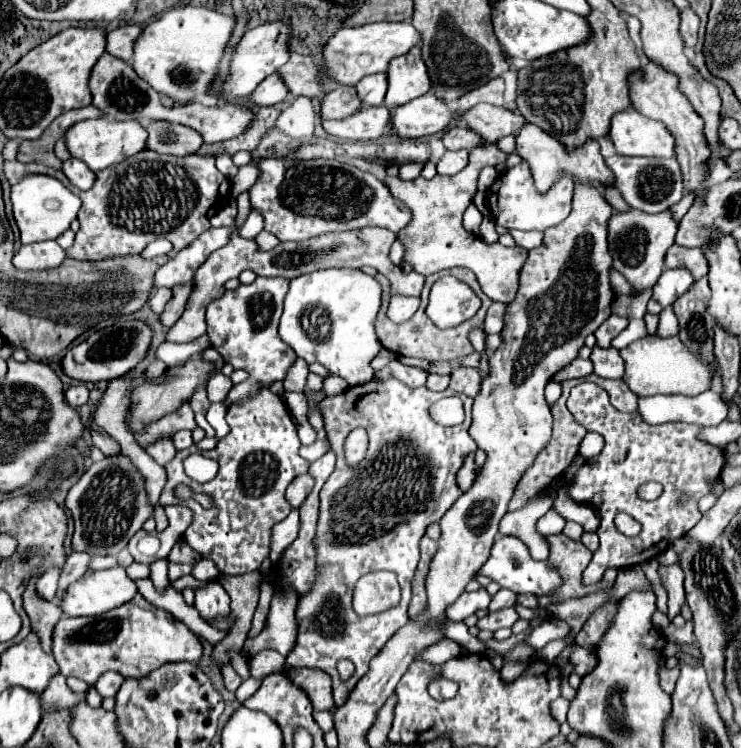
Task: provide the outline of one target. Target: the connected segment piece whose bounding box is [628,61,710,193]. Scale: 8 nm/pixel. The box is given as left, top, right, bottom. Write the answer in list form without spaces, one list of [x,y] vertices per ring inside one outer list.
[[[650,61],[642,69],[630,73],[628,87],[630,87],[632,107],[638,109],[642,115],[664,123],[668,127],[668,131],[674,135],[674,139],[676,139],[674,151],[676,151],[676,159],[682,167],[684,191],[698,193],[706,185],[704,163],[710,155],[710,149],[708,149],[706,139],[702,135],[702,125],[704,125],[702,117],[694,111],[692,103],[686,99],[686,95],[682,95],[682,91],[678,91],[678,75],[674,75],[672,71],[666,71],[662,65]]]

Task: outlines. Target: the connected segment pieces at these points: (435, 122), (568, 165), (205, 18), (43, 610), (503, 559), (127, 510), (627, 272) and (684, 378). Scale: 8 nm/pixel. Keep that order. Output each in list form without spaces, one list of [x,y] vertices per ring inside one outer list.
[[[430,93],[396,107],[390,117],[390,131],[402,139],[420,139],[442,133],[452,119],[454,111]]]
[[[526,123],[526,127],[522,127],[522,131],[516,135],[516,153],[530,165],[536,187],[542,193],[564,173],[576,177],[576,181],[612,183],[610,169],[606,167],[606,163],[600,155],[600,147],[598,147],[596,139],[588,139],[582,147],[576,147],[574,151],[566,151],[566,147],[562,143],[558,143],[552,135],[546,135],[546,131],[542,131],[540,127],[534,127],[532,123]]]
[[[174,7],[160,19],[148,23],[134,41],[134,71],[158,93],[170,95],[176,103],[188,103],[194,95],[206,93],[218,73],[222,49],[232,33],[234,17],[220,15],[206,7]]]
[[[30,579],[28,587],[24,591],[24,609],[30,617],[32,633],[38,635],[42,649],[46,653],[52,653],[52,629],[54,629],[56,621],[62,617],[62,611],[58,611],[56,603],[48,603],[48,601],[40,599],[34,591],[34,583],[36,583],[36,579]]]
[[[500,537],[496,539],[490,559],[482,565],[480,575],[490,577],[492,581],[496,581],[500,587],[512,589],[516,595],[520,593],[532,593],[532,595],[552,595],[560,585],[562,585],[562,577],[554,571],[554,567],[550,567],[548,561],[534,561],[526,549],[526,545],[516,539],[516,537]]]
[[[124,455],[106,457],[104,461],[88,467],[80,481],[70,489],[66,507],[74,515],[74,551],[100,555],[116,555],[120,549],[124,549],[130,537],[142,527],[148,517],[152,517],[154,511],[148,505],[142,477]]]
[[[624,211],[616,213],[608,221],[608,243],[610,255],[614,259],[614,269],[620,271],[632,285],[634,293],[640,293],[646,287],[652,287],[664,269],[664,255],[674,245],[674,235],[678,231],[678,221],[670,211],[648,215],[644,211]]]
[[[646,335],[644,339],[638,339],[624,347],[620,355],[626,365],[622,379],[638,397],[652,397],[656,394],[698,395],[710,389],[710,383],[716,375],[714,365],[706,363],[706,359],[698,359],[698,355],[690,355],[690,351],[686,351],[684,343],[678,337],[662,339]]]

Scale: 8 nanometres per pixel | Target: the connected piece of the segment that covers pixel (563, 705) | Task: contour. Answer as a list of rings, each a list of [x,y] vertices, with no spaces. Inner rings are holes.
[[[558,697],[558,699],[554,699],[554,703],[550,705],[550,709],[552,709],[552,715],[554,715],[554,719],[556,719],[558,723],[566,723],[568,705],[570,705],[570,701],[568,701],[568,699],[564,699],[564,697]]]

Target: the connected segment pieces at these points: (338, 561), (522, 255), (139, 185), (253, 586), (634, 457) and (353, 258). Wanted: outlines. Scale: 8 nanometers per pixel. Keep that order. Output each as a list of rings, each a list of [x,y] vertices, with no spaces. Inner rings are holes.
[[[388,377],[388,379],[372,379],[364,385],[350,387],[336,397],[326,397],[318,405],[318,411],[324,419],[324,431],[332,443],[332,449],[338,455],[338,461],[334,473],[328,477],[328,481],[320,491],[320,519],[318,519],[318,537],[316,537],[320,575],[318,581],[314,583],[314,589],[298,603],[296,609],[298,643],[294,651],[286,657],[286,667],[310,667],[310,669],[326,671],[332,677],[334,701],[338,707],[346,703],[352,687],[368,671],[370,659],[384,647],[386,639],[390,639],[402,625],[406,625],[408,621],[406,611],[412,599],[412,579],[420,559],[420,539],[424,537],[426,527],[430,523],[440,521],[442,515],[452,507],[452,503],[462,495],[456,483],[456,473],[464,465],[468,453],[478,449],[474,439],[468,435],[468,427],[472,421],[470,419],[472,399],[468,395],[460,395],[466,411],[466,419],[462,425],[442,427],[428,413],[430,405],[442,397],[444,393],[434,393],[426,387],[410,389],[398,379]],[[354,427],[364,427],[368,431],[370,445],[366,457],[358,465],[348,465],[344,457],[344,441],[346,441],[346,433],[350,433]],[[372,571],[394,571],[402,587],[402,601],[396,609],[390,609],[386,613],[356,617],[352,609],[354,585],[358,577]],[[342,659],[348,659],[356,665],[356,673],[348,681],[340,681],[336,671],[336,665]]]
[[[484,139],[482,147],[474,147],[474,151],[470,151],[470,163],[466,165],[466,169],[462,169],[456,175],[450,175],[450,177],[436,175],[434,179],[416,177],[412,181],[402,181],[400,177],[386,177],[386,185],[390,193],[402,203],[406,203],[412,211],[412,221],[406,229],[398,233],[398,239],[404,241],[404,247],[406,247],[404,259],[414,267],[416,273],[432,275],[436,271],[450,269],[450,267],[466,267],[474,271],[482,291],[492,301],[498,301],[498,303],[514,301],[514,295],[518,291],[518,275],[522,265],[526,263],[528,251],[518,245],[516,247],[504,247],[500,243],[498,247],[488,245],[480,237],[470,235],[462,227],[462,213],[472,203],[472,197],[478,191],[476,183],[478,183],[480,171],[486,165],[496,167],[498,163],[506,163],[506,159],[508,155],[500,151],[496,143],[490,143]]]
[[[142,149],[138,155],[124,159],[122,163],[96,173],[92,189],[80,191],[70,179],[58,171],[40,163],[4,161],[4,175],[10,185],[26,173],[44,173],[60,179],[72,193],[82,199],[78,213],[80,231],[74,245],[66,251],[66,259],[100,261],[114,255],[138,255],[154,239],[168,239],[176,251],[190,245],[202,231],[210,227],[210,215],[218,213],[230,197],[230,181],[216,169],[214,157],[206,155],[158,155],[156,151]]]
[[[260,571],[236,575],[236,577],[220,575],[218,581],[222,583],[222,587],[226,587],[226,593],[232,599],[232,603],[230,603],[232,613],[230,615],[234,615],[234,631],[230,631],[214,647],[212,655],[216,659],[216,665],[220,665],[222,661],[228,661],[228,655],[226,655],[228,649],[234,649],[234,651],[242,649],[242,643],[246,641],[248,629],[250,629],[252,615],[254,615],[256,605],[258,605],[258,591],[260,591],[258,587],[260,587],[262,575],[260,575]]]
[[[595,383],[576,385],[566,405],[582,427],[600,433],[605,441],[602,453],[586,461],[568,487],[568,497],[572,501],[586,505],[592,503],[598,509],[600,527],[596,533],[600,545],[582,574],[582,583],[590,585],[600,581],[606,569],[640,565],[664,553],[674,539],[684,537],[702,517],[698,511],[698,501],[710,493],[706,479],[720,475],[724,451],[698,441],[698,425],[648,425],[638,413],[616,410],[610,403],[608,393]],[[648,481],[656,481],[664,487],[664,493],[656,501],[644,501],[638,497],[638,487]],[[684,495],[688,497],[684,499]],[[618,513],[628,513],[642,525],[638,537],[626,537],[616,529],[614,517]]]
[[[364,227],[358,231],[340,231],[340,233],[318,235],[318,239],[308,239],[306,243],[280,243],[272,251],[260,251],[256,241],[244,239],[238,235],[238,231],[234,231],[230,235],[230,241],[224,247],[220,247],[218,251],[214,251],[210,255],[210,259],[206,259],[206,263],[196,271],[196,275],[194,275],[196,283],[194,283],[192,295],[188,299],[186,311],[174,323],[174,327],[170,327],[166,341],[190,343],[192,339],[198,339],[200,335],[206,335],[206,321],[204,321],[206,305],[210,301],[222,297],[222,285],[228,279],[238,277],[246,269],[250,269],[262,277],[294,279],[298,275],[318,271],[318,269],[328,269],[328,267],[364,267],[364,265],[370,265],[370,267],[378,269],[384,277],[388,277],[388,281],[392,283],[392,293],[420,295],[424,279],[422,277],[406,277],[402,273],[402,269],[390,261],[388,253],[390,253],[390,245],[394,241],[396,241],[396,233],[386,231],[384,227]]]

